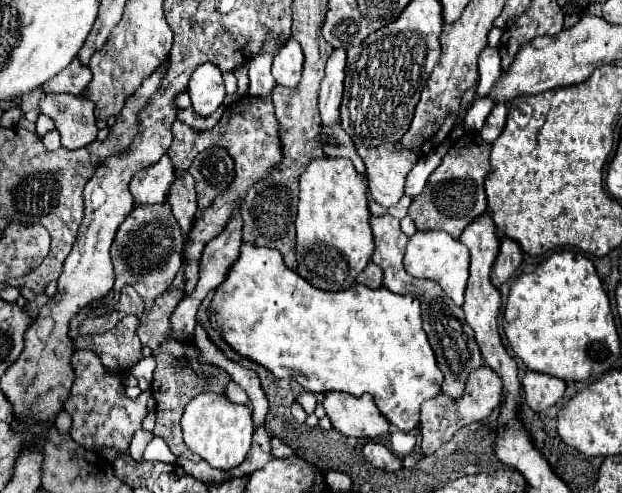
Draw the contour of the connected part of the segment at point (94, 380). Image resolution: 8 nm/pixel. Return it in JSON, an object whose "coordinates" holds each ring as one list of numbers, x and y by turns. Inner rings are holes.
{"coordinates":[[76,350,70,362,74,368,74,384,70,388,68,400,64,402,64,410,72,416,70,436,88,450,102,446,118,450,128,448,134,432,142,428,142,420,148,414,146,402,150,398,150,392,140,394,136,400,128,400,120,392,122,378,118,374,106,372,100,364,100,358,90,350]]}

